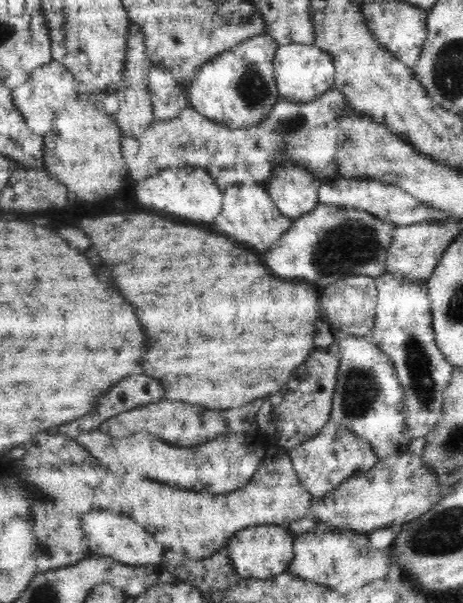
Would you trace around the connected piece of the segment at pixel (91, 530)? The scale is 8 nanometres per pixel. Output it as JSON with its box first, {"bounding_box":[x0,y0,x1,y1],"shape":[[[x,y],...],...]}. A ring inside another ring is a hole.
{"bounding_box":[83,511,163,566],"shape":[[[89,511],[83,515],[83,529],[89,539],[89,547],[93,553],[111,557],[112,560],[125,566],[151,566],[161,564],[163,559],[163,545],[157,543],[151,533],[147,533],[145,527],[137,525],[131,517],[125,517],[121,513],[109,513],[109,511]]]}

